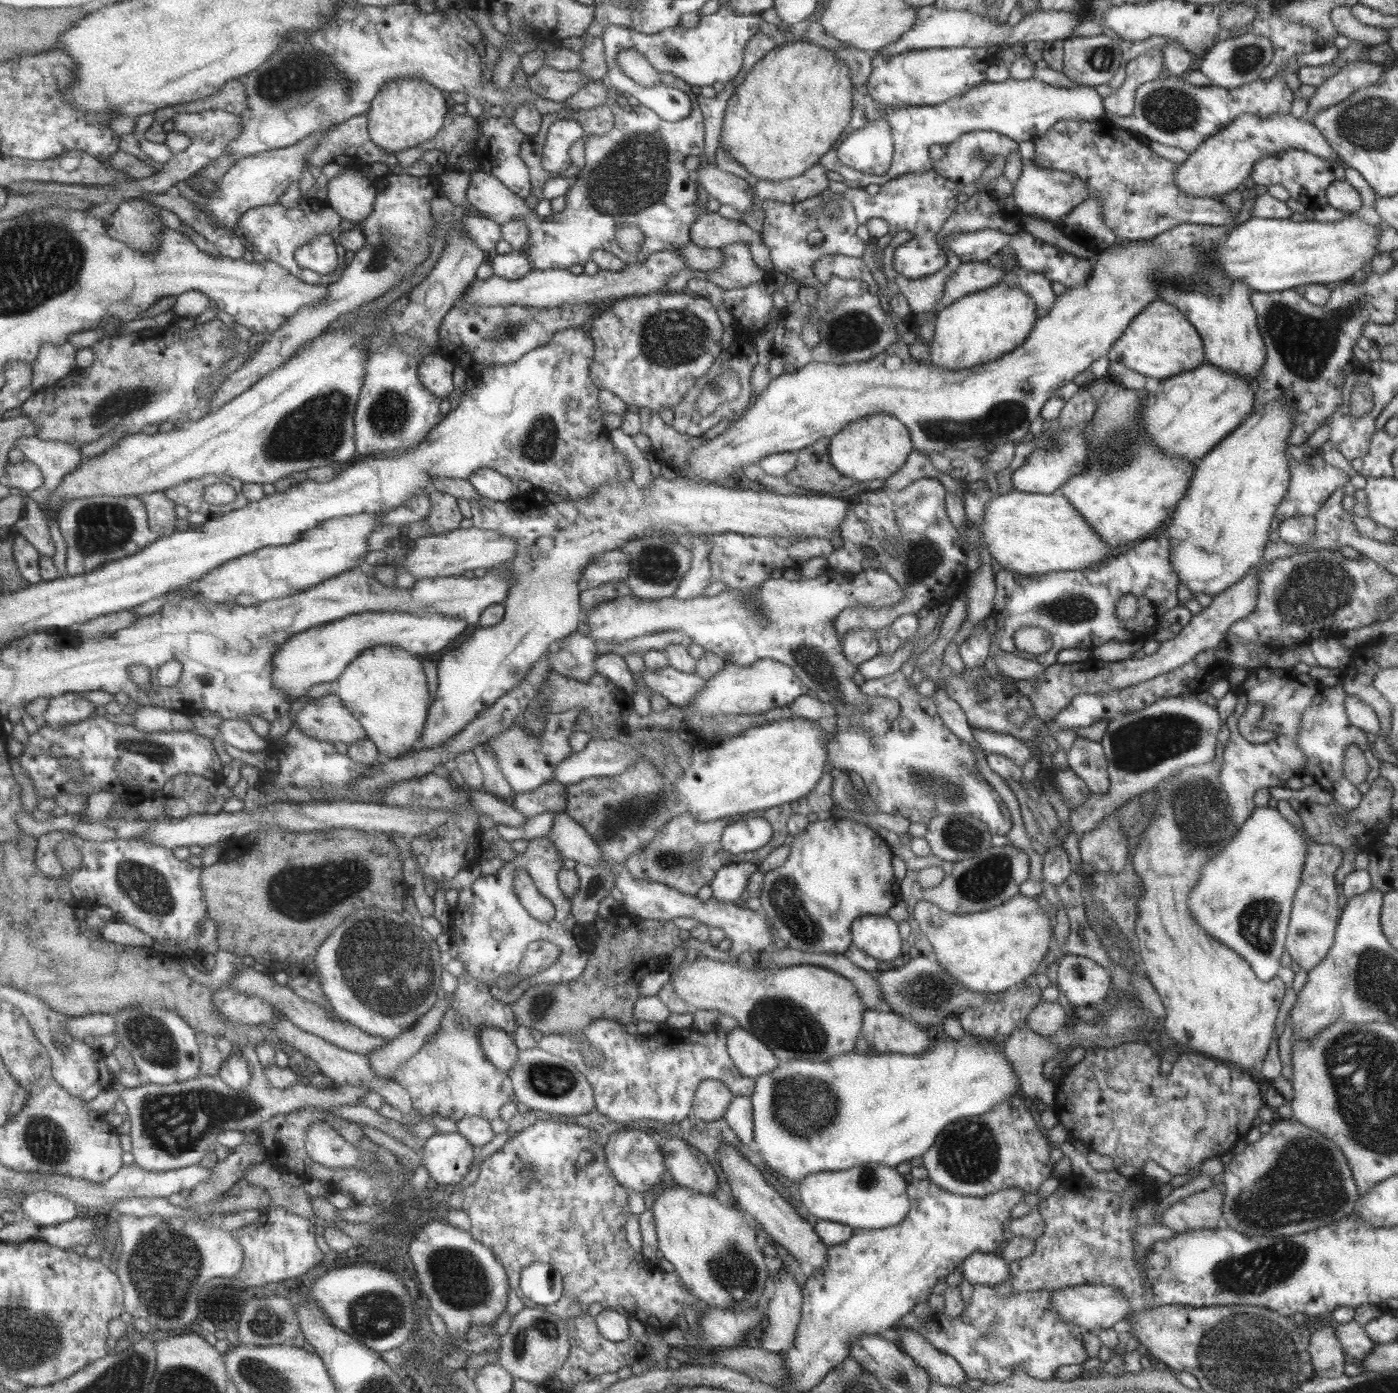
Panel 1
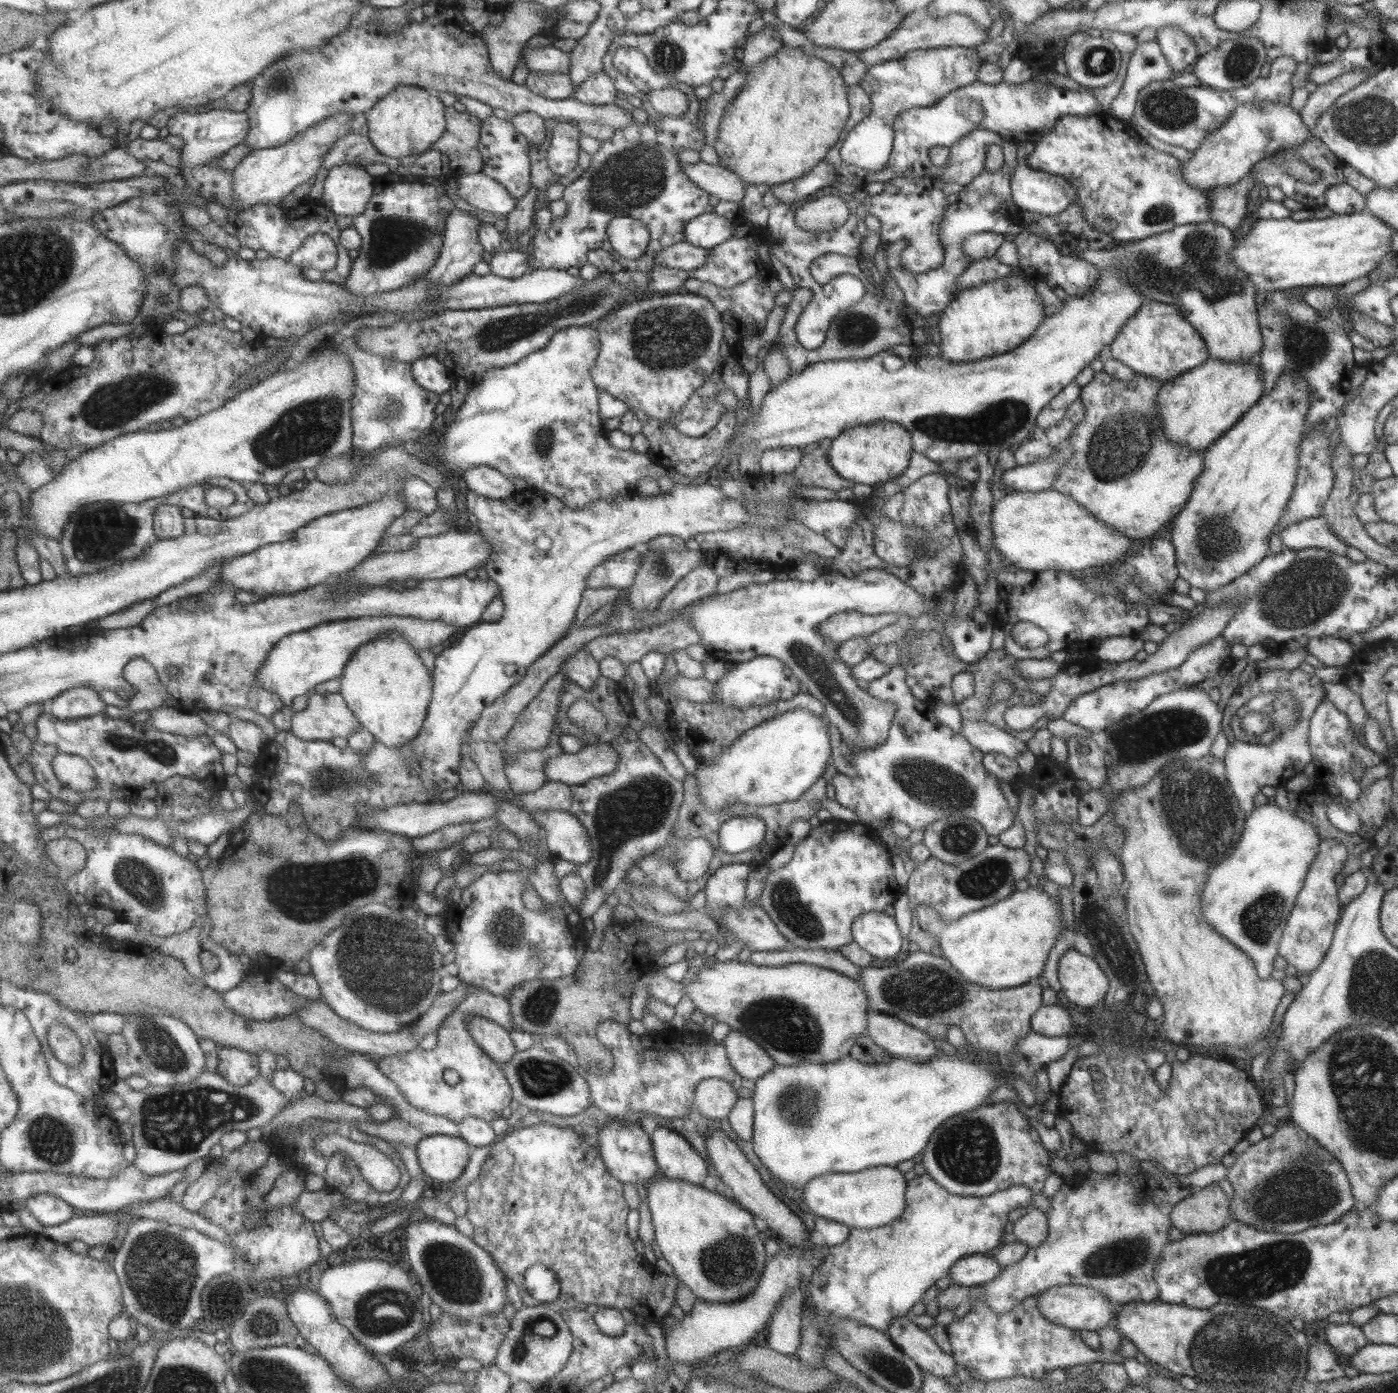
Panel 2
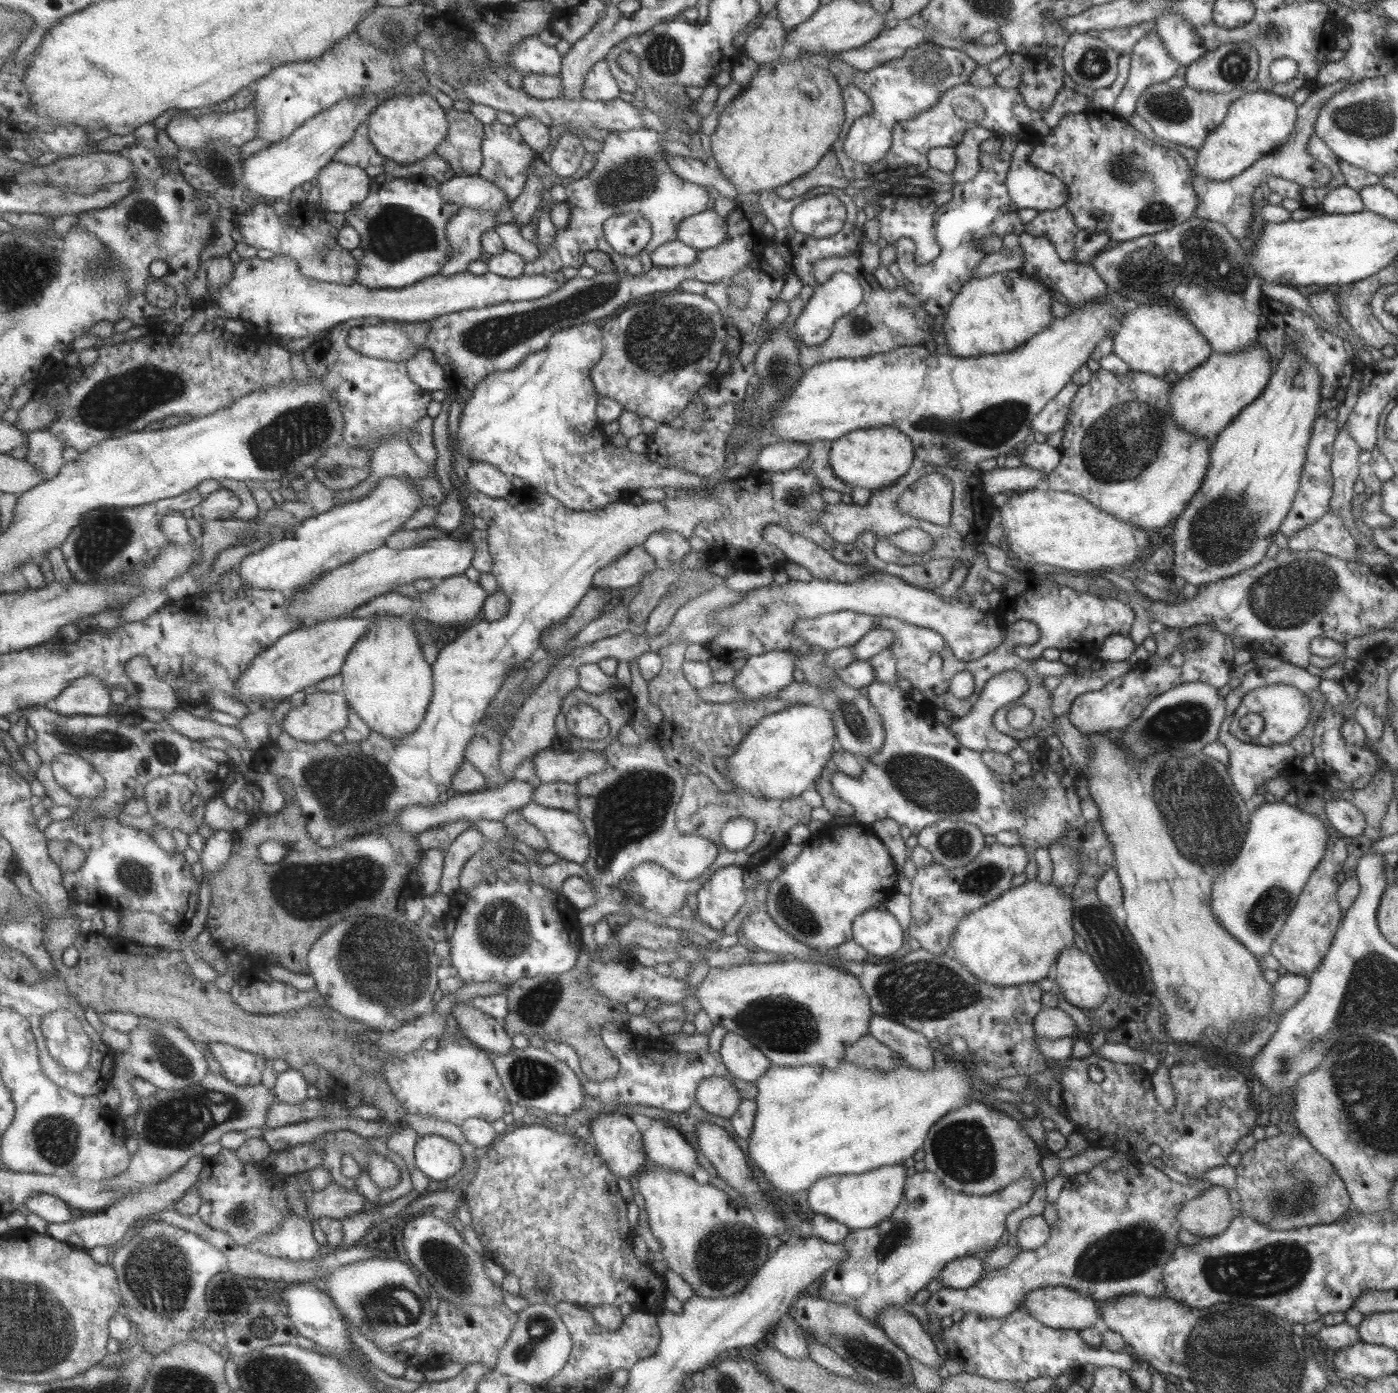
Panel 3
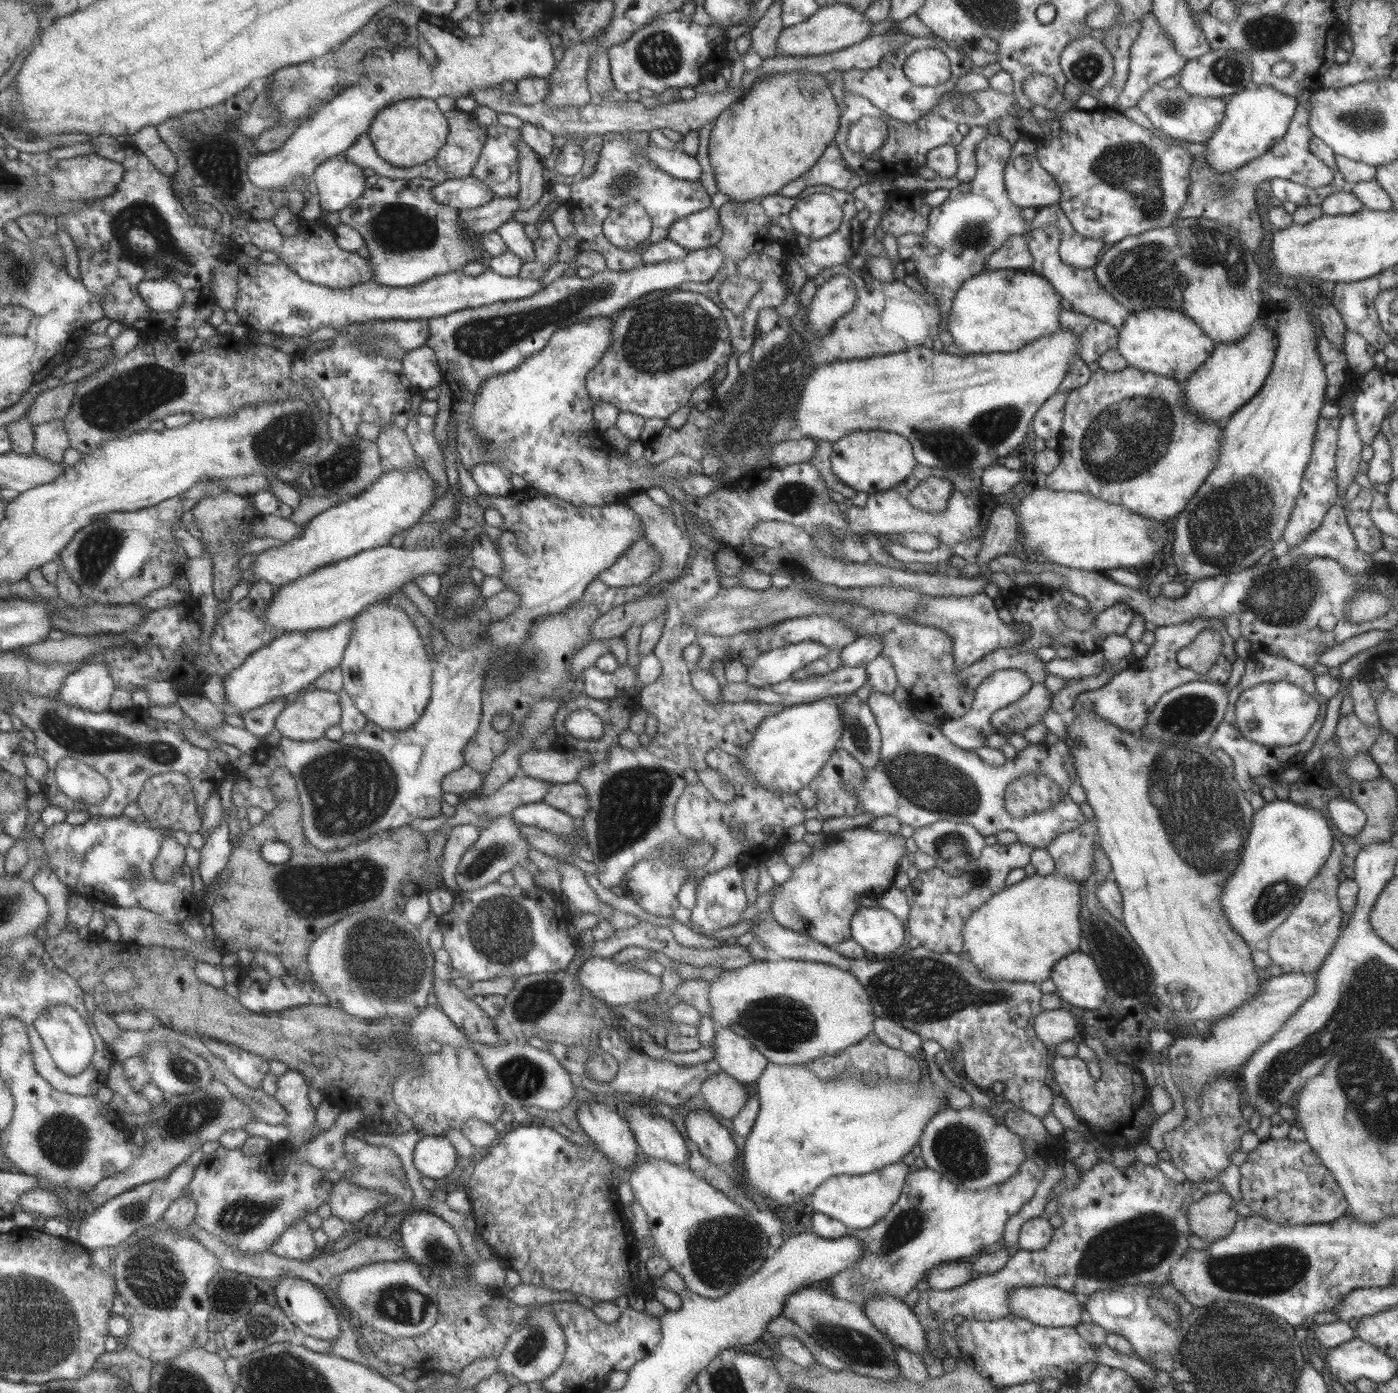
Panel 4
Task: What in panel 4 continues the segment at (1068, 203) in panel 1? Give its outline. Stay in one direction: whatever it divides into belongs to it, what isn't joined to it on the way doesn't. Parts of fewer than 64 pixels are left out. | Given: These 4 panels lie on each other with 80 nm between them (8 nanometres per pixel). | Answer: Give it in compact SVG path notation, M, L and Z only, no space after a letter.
M1017 140L1011 146L1008 163L1004 170L1004 188L1009 200L1015 206L1038 209L1056 203L1061 199L1061 188L1057 187L1057 182L1038 163L1035 158L1036 144L1028 140Z

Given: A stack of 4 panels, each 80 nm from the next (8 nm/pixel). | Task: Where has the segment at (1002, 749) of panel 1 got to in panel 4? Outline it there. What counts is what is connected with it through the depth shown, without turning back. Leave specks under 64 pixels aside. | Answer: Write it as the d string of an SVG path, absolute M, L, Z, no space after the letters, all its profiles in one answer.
M1016 669L995 670L995 672L986 676L975 689L970 709L956 720L942 720L939 731L951 744L963 750L973 751L981 746L999 749L1002 744L1007 743L1007 738L1004 735L999 735L997 730L993 728L990 716L999 708L1003 708L1021 698L1029 689L1030 680L1025 673Z

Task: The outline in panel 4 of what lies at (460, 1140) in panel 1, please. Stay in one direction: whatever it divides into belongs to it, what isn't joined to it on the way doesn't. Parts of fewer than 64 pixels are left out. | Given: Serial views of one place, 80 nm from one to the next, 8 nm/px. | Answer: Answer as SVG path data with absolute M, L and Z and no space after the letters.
M421 1136L416 1144L413 1162L421 1176L439 1180L455 1166L455 1149L443 1136Z

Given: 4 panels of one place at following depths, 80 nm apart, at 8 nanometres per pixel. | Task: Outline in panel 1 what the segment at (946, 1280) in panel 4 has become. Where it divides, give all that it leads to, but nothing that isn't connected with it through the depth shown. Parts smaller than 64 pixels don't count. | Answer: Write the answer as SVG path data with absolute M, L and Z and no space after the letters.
M975 1251L963 1259L957 1269L970 1285L993 1285L1009 1277L1009 1264L996 1253Z

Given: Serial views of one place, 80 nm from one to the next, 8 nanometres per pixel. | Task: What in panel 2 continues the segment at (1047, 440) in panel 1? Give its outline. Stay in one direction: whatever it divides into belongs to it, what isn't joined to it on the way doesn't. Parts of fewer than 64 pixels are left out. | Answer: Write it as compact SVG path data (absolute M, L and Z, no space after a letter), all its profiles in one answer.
M1063 440L1053 446L1054 454L1048 458L1038 458L1033 464L1027 466L1015 465L1005 469L1000 476L1000 482L1006 491L1037 492L1050 488L1057 471L1072 455L1070 444Z

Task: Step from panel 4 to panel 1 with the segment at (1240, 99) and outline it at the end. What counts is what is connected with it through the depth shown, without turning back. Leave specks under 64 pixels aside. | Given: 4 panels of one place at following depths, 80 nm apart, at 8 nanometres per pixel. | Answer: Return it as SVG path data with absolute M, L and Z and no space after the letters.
M1290 113L1269 114L1265 118L1239 114L1223 130L1205 138L1194 152L1188 154L1187 159L1178 165L1173 182L1186 195L1217 199L1226 192L1240 189L1255 162L1270 155L1281 155L1288 149L1296 152L1303 150L1317 158L1325 158L1338 167L1339 171L1345 168L1317 128L1304 118L1295 118Z

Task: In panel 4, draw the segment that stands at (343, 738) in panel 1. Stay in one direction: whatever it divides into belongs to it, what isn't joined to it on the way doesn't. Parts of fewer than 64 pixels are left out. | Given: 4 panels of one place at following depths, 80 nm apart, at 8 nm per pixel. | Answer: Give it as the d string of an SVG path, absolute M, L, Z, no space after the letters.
M308 690L290 699L276 723L282 737L319 740L332 726L340 726L342 706L339 692Z

